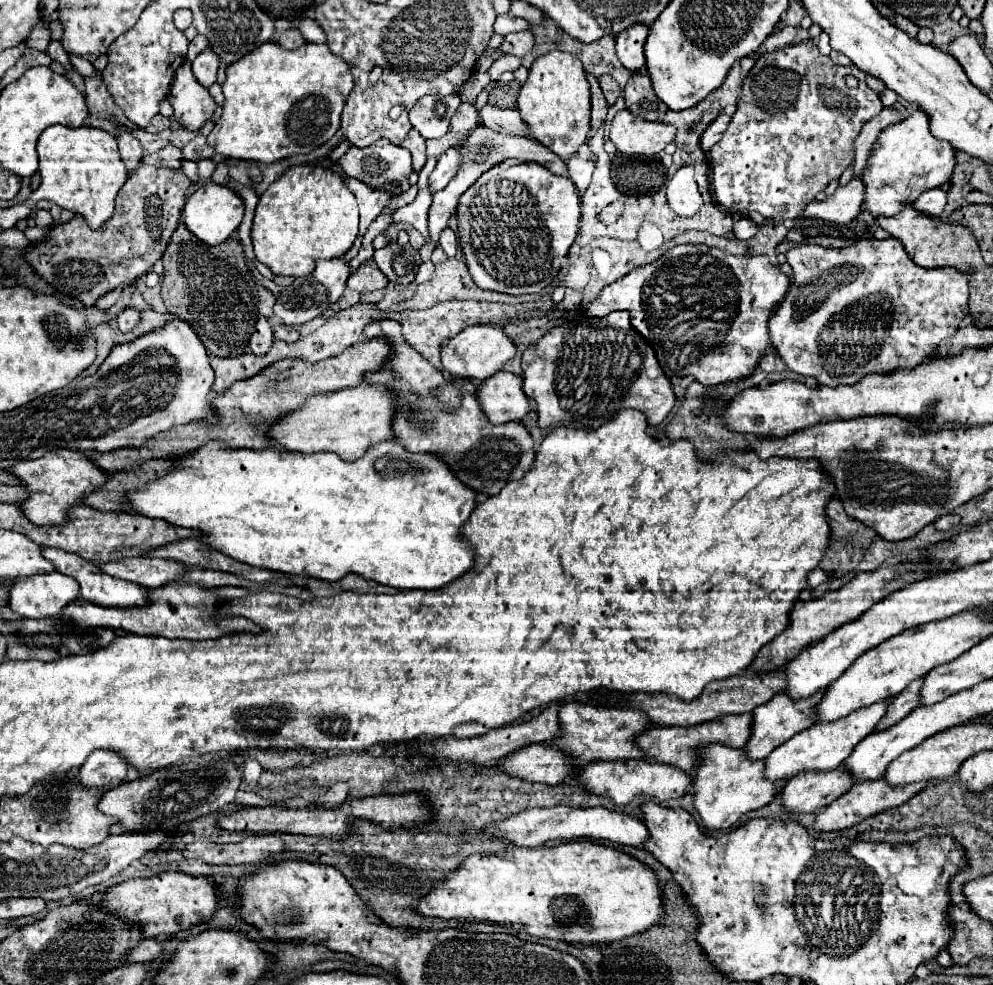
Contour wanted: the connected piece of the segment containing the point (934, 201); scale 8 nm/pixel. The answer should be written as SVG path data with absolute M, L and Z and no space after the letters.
M930 189L930 191L924 191L914 203L912 207L928 217L940 217L942 211L944 211L944 205L946 205L946 193L942 189Z

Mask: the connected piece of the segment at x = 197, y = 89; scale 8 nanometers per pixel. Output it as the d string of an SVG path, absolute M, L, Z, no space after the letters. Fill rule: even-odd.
M190 61L176 71L168 101L174 107L174 119L190 131L198 131L216 111L216 103L208 89L204 89L196 77L192 77Z

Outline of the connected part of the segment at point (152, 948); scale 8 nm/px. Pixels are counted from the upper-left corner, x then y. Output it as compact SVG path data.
M144 939L144 941L140 941L140 945L136 945L136 949L132 949L132 953L128 953L126 963L148 963L160 955L162 955L160 941L158 939Z

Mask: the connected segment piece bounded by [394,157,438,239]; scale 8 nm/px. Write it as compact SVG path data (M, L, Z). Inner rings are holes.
M428 157L424 169L420 171L418 179L420 193L418 193L416 201L394 213L394 223L404 223L404 221L412 223L428 239L430 239L430 233L428 233L428 207L430 207L430 201L432 201L432 195L430 195L428 189L428 177L432 173L432 169L436 167L436 161L438 161L438 157Z

